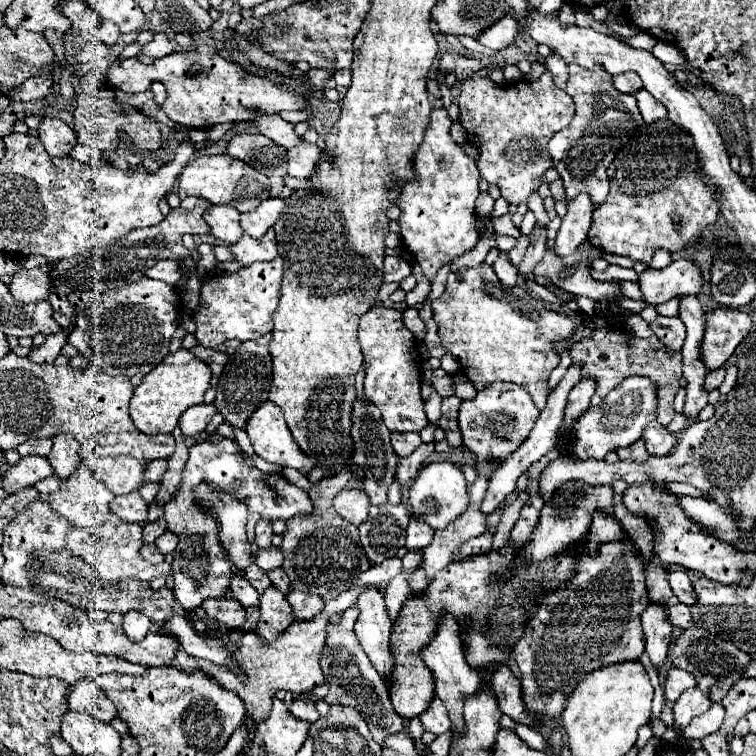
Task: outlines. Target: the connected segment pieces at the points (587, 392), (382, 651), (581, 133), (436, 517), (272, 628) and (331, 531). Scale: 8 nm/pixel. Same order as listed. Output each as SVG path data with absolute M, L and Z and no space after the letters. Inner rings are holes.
M583 378L571 392L569 392L569 402L565 408L565 420L561 426L561 436L567 436L569 426L589 408L589 400L595 394L595 380Z
M369 588L359 594L357 604L361 608L361 616L355 624L355 634L375 670L385 678L393 670L393 656L389 648L393 624L383 608L383 592L379 588Z
M569 64L567 94L573 98L577 112L571 124L549 140L553 168L559 172L569 198L575 198L583 192L591 196L593 206L599 206L609 194L605 170L613 162L617 150L627 144L627 140L643 124L643 118L635 98L631 94L617 92L611 84L611 74L607 74L601 66L587 70L583 66Z
M433 462L425 466L419 476L413 480L413 486L409 488L409 502L413 506L413 512L423 514L425 522L431 528L445 528L449 522L453 522L457 516L461 516L467 510L469 496L467 496L467 482L459 466L453 466L449 462Z
M275 586L267 588L261 598L259 598L259 610L261 610L261 618L257 624L257 634L265 640L265 642L273 642L281 632L287 630L287 626L295 620L291 614L291 606L285 598L285 594L281 590L277 590Z
M347 470L347 472L339 472L339 476L313 482L309 496L315 502L315 512L309 516L299 514L287 520L281 552L285 556L283 570L287 572L293 590L301 590L307 594L317 594L317 596L323 596L329 590L343 592L357 582L361 572L371 568L359 544L359 530L347 520L343 520L333 508L333 498L343 488L349 488L351 480L353 480L353 474L351 470Z

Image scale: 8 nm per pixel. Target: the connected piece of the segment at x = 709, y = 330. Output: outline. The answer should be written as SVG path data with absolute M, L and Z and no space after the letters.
M717 308L705 312L705 334L701 340L701 360L705 368L721 368L749 330L751 318L741 310Z

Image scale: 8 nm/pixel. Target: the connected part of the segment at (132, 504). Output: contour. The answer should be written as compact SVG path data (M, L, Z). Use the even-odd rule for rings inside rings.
M139 492L115 496L111 500L111 510L127 522L139 522L139 524L147 522L147 502L141 498Z

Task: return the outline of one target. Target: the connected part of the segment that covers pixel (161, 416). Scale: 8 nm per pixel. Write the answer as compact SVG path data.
M179 348L175 354L169 354L151 374L143 376L143 382L135 388L131 398L131 420L145 434L171 434L177 426L179 416L189 408L203 404L203 396L209 390L211 368L195 358L189 350Z

